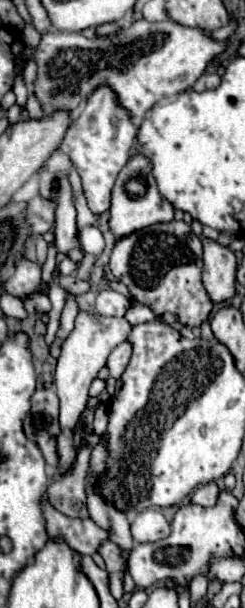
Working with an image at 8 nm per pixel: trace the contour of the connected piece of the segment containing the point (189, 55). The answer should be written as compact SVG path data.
M137 19L135 23L121 27L111 35L93 37L93 39L87 39L81 33L61 33L49 27L41 35L39 45L37 47L27 45L23 55L27 57L27 61L37 63L37 79L33 83L33 95L39 99L45 115L53 115L55 111L75 111L79 103L85 101L97 87L109 87L115 93L119 105L127 109L133 119L143 119L147 109L151 109L161 99L189 89L197 81L197 77L205 71L205 67L225 49L227 49L225 41L213 39L203 29L175 25L173 21L153 23L153 21Z

